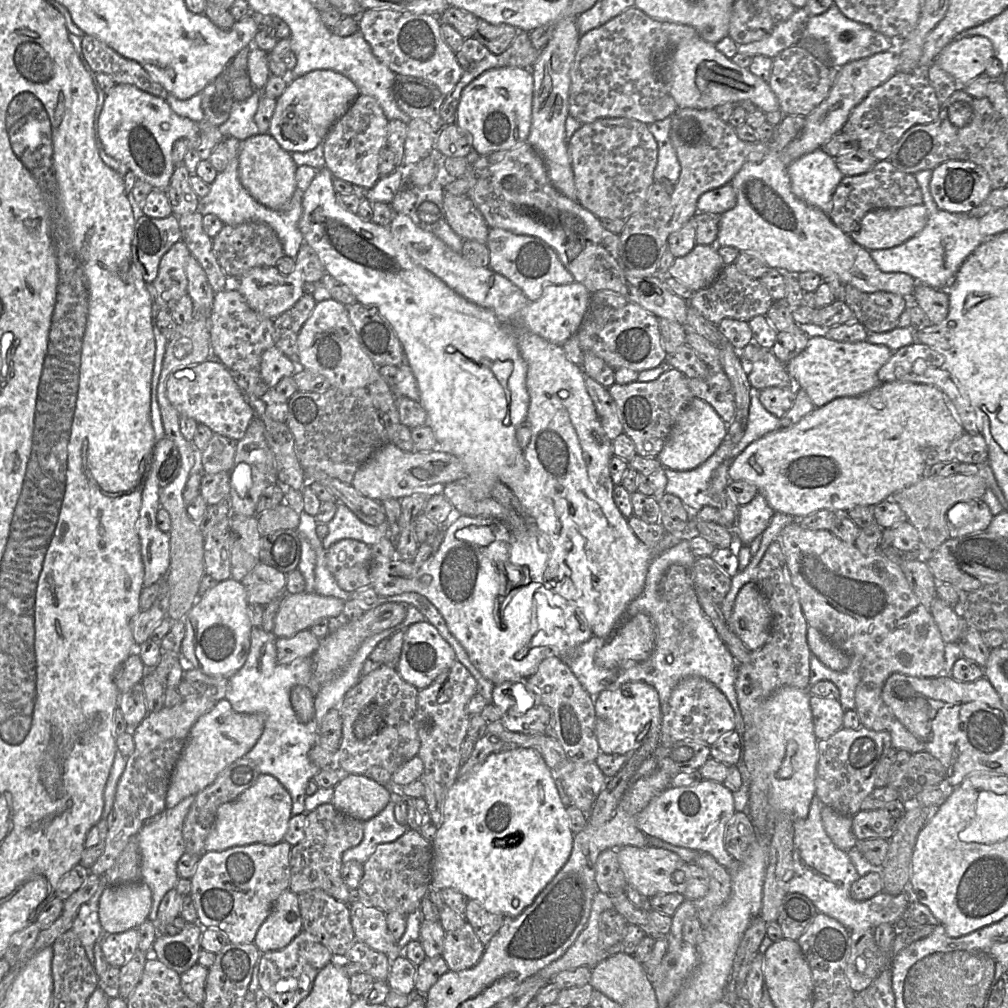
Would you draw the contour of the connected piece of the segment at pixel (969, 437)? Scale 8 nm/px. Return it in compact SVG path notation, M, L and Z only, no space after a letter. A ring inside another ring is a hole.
M963 432L952 441L945 450L935 457L929 456L926 460L928 468L938 462L960 462L983 466L988 462L988 446L981 434Z

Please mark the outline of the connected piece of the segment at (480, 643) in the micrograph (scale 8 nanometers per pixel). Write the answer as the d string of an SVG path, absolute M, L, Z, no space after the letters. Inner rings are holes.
M460 515L456 520L442 526L445 535L437 553L421 566L415 566L413 561L404 562L396 557L389 561L373 562L370 570L370 587L375 590L379 597L389 597L406 592L416 592L425 596L440 612L449 631L465 649L472 664L486 679L494 685L499 685L505 682L517 682L520 679L533 676L546 658L555 655L550 647L539 645L530 648L521 660L514 658L518 651L529 645L533 635L537 632L532 594L536 587L544 584L544 573L550 553L550 540L537 526L531 530L531 523L526 532L513 532L519 536L514 536L511 543L507 543L506 549L510 549L507 552L511 552L511 561L514 564L527 567L529 579L527 579L527 583L516 590L505 591L506 596L500 605L498 597L503 590L504 574L503 571L497 571L495 565L484 553L484 547L491 546L494 541L495 534L490 529L490 525L494 525L496 521L499 520Z

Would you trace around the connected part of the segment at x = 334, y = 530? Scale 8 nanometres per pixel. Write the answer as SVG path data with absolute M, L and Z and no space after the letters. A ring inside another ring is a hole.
M344 503L337 504L334 518L327 524L328 534L322 540L327 551L331 545L342 539L354 539L373 546L388 537L388 522L371 526L362 522Z

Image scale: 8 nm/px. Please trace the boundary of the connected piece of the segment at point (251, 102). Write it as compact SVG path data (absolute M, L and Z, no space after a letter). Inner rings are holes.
M255 89L253 94L243 101L234 101L229 118L218 128L223 137L234 137L243 141L259 134L254 121L262 90Z

